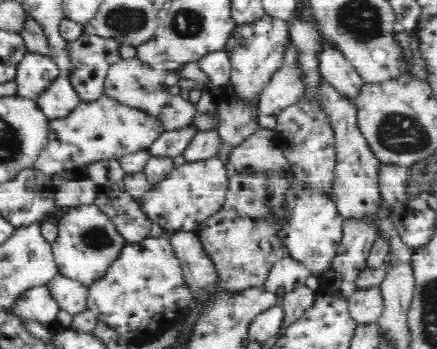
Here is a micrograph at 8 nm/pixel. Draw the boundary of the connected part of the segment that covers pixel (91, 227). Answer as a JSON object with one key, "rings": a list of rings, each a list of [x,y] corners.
{"rings":[[[95,204],[63,211],[57,225],[58,238],[52,244],[52,250],[59,275],[72,278],[88,288],[109,274],[112,264],[120,258],[128,243],[118,231],[116,223]]]}

